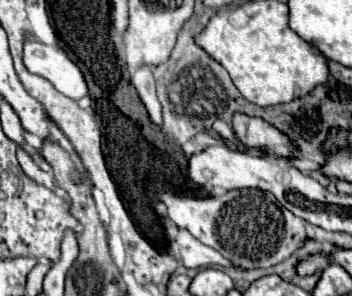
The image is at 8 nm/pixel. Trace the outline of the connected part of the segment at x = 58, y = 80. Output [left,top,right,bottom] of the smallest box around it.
[22,40,88,100]

